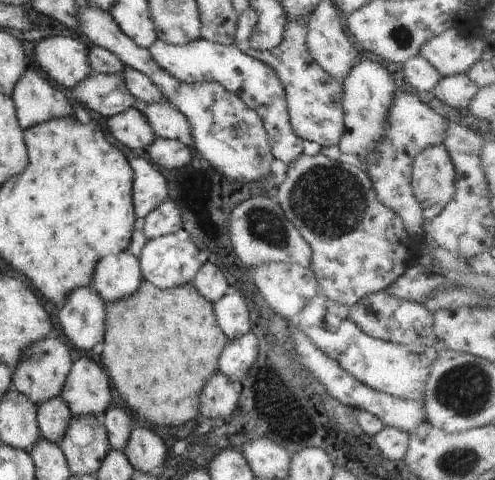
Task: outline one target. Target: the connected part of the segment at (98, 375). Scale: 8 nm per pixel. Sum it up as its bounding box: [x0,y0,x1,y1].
[60,358,112,417]

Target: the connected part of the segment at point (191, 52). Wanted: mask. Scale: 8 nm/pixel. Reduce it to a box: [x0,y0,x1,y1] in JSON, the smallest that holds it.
[147,38,304,164]

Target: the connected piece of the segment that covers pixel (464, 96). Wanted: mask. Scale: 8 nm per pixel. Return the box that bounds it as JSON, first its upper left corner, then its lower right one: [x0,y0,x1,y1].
[431,73,478,110]

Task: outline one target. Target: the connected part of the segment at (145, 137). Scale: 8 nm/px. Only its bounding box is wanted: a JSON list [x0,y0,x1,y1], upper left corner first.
[106,107,157,150]

